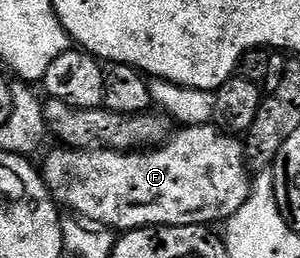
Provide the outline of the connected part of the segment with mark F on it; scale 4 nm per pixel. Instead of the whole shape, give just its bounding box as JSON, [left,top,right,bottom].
[41,124,252,231]

